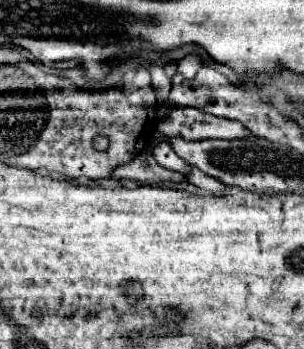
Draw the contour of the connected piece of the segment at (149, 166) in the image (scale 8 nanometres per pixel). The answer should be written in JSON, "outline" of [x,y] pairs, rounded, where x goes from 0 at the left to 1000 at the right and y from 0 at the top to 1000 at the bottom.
{"outline":[[[500,436],[454,441],[454,453],[434,453],[428,464],[382,476],[368,493],[368,510],[375,516],[441,516],[461,527],[520,527],[539,516],[599,521],[599,504],[586,493],[539,487],[533,476],[520,476]]]}

